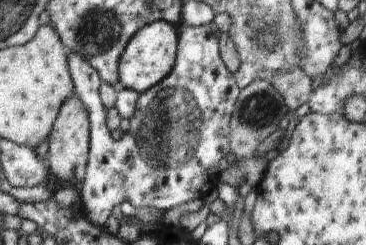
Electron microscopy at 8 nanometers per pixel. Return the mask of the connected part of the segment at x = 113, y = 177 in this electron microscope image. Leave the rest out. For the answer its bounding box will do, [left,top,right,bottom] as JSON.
[68,25,240,228]

